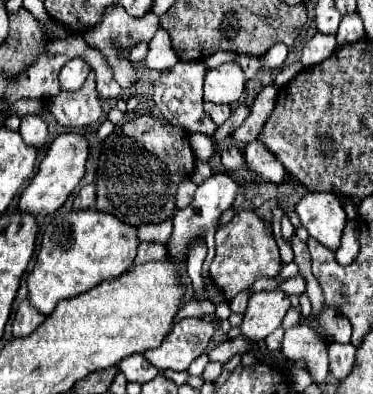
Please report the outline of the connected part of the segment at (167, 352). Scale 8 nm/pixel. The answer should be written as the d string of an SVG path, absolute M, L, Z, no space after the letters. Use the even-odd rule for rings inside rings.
M184 318L174 324L173 334L165 337L165 344L161 342L159 348L147 350L145 356L157 370L187 370L189 364L207 350L215 331L214 322Z

